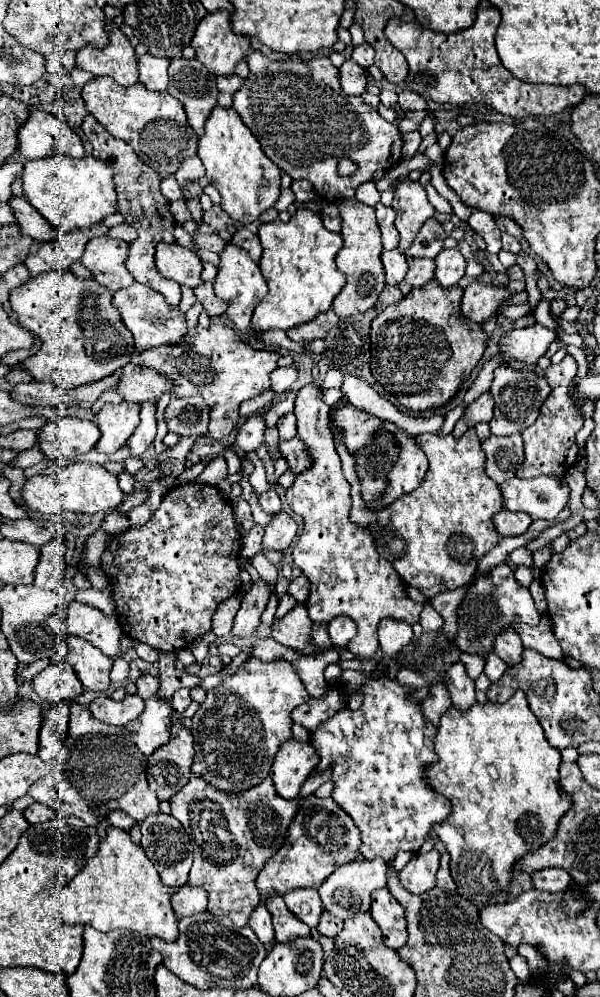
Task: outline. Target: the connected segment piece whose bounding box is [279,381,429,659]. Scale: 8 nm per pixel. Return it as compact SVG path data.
M319 381L309 383L299 391L293 413L297 417L297 437L305 445L301 445L299 439L293 439L293 441L279 443L279 451L287 459L289 469L293 473L299 473L295 477L295 483L287 489L285 497L287 497L289 507L293 509L293 513L303 517L303 533L293 549L293 561L311 583L305 607L307 607L311 621L317 625L329 623L331 619L335 619L339 615L349 617L357 625L357 635L347 643L347 649L357 659L371 659L375 655L375 651L379 649L379 641L377 641L379 621L395 619L395 621L405 621L409 625L415 625L415 623L419 623L419 613L421 613L423 605L409 599L405 583L401 581L399 573L393 569L393 565L387 559L383 559L377 553L371 533L365 527L351 523L351 519L349 519L349 513L351 513L349 483L343 477L341 457L337 455L335 445L333 445L331 425L339 425L345 429L345 443L351 453L361 449L367 443L367 439L371 439L371 435L383 425L395 433L399 447L401 447L401 457L393 465L393 469L389 473L389 487L387 487L383 499L375 505L375 509L381 505L389 505L393 499L397 499L403 493L413 491L423 481L429 461L421 453L421 449L417 449L411 435L403 433L393 423L381 421L377 417L371 417L371 415L355 409L353 405L337 409L335 415L329 419L329 405L325 405L321 401L321 383Z

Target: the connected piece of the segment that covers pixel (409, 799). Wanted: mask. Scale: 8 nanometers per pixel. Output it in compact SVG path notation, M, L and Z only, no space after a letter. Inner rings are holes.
M387 677L371 679L363 685L363 705L359 711L345 709L331 717L311 735L311 745L319 755L319 769L333 761L335 789L331 797L353 817L361 831L361 853L365 859L383 857L393 861L397 851L415 853L433 823L451 813L451 803L435 793L425 781L425 765L437 761L433 739L437 727L429 727L419 705L407 701L409 689Z

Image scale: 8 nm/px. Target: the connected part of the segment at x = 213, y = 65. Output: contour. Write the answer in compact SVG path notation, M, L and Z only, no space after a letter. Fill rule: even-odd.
M219 9L209 13L197 33L191 39L195 57L215 75L233 75L237 61L249 51L249 41L243 35L235 35L231 27L229 11Z

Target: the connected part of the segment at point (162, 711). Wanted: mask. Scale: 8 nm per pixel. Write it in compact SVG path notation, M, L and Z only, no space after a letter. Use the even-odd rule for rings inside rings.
M143 675L137 679L137 695L145 701L143 713L121 727L110 726L110 733L95 733L95 719L91 717L87 705L73 701L69 735L65 739L65 749L53 759L55 777L37 781L29 795L49 805L57 815L75 815L87 825L95 827L109 809L123 809L131 819L143 821L149 813L159 811L159 799L147 789L145 761L147 757L165 741L169 741L171 731L171 705L167 699L159 697L159 679L153 675Z

